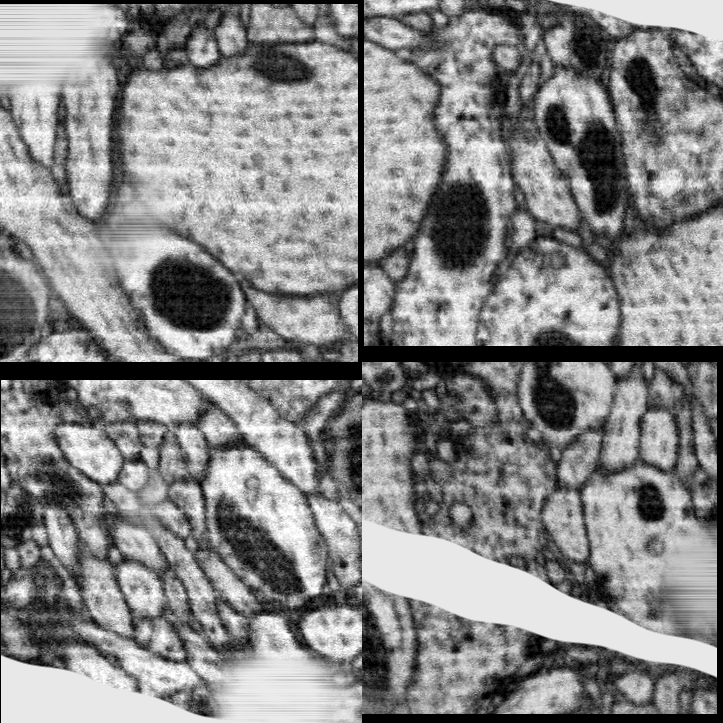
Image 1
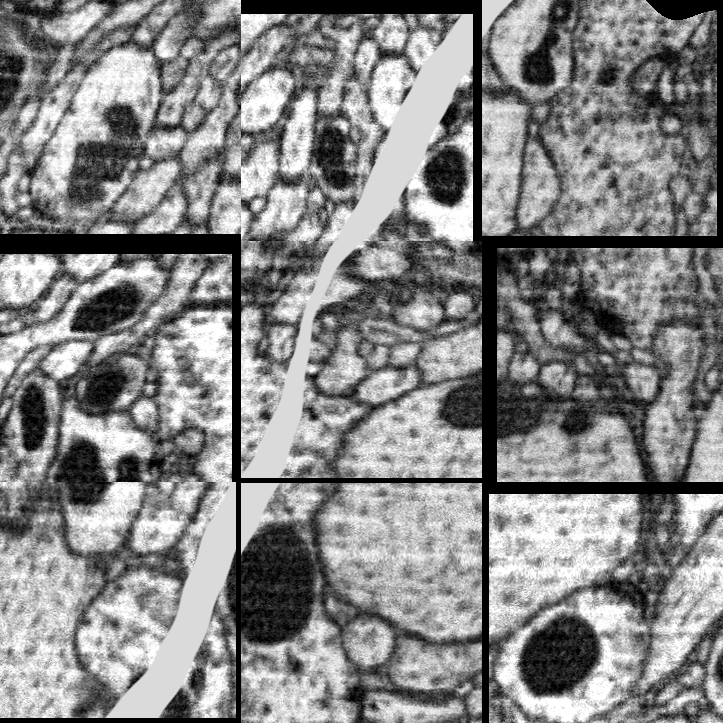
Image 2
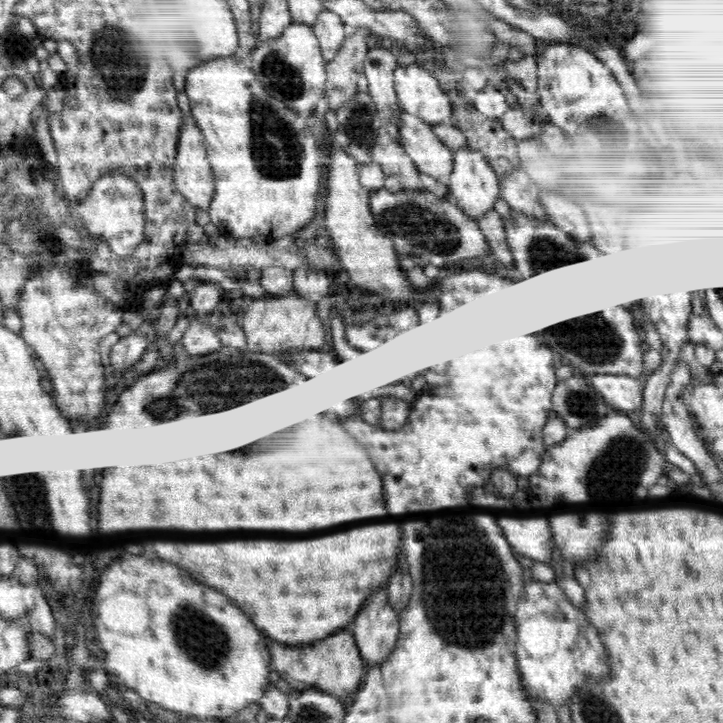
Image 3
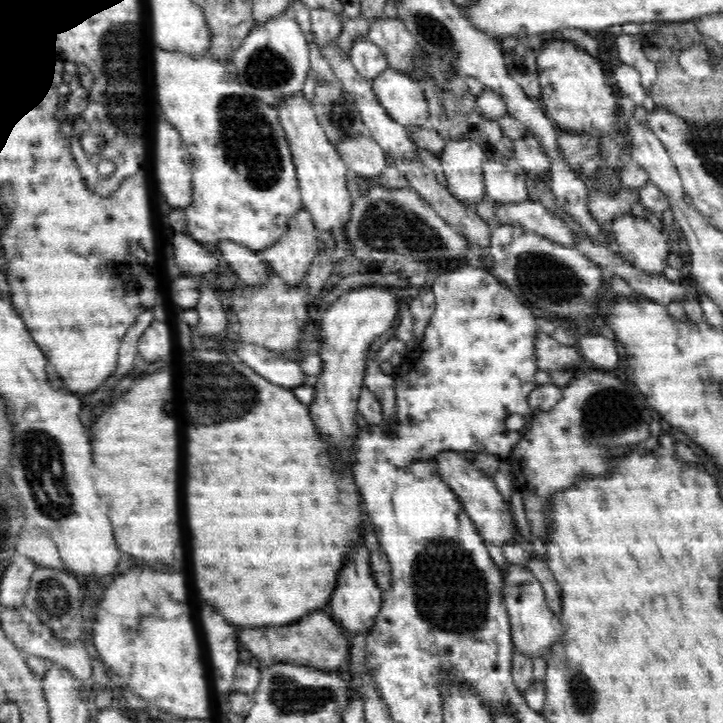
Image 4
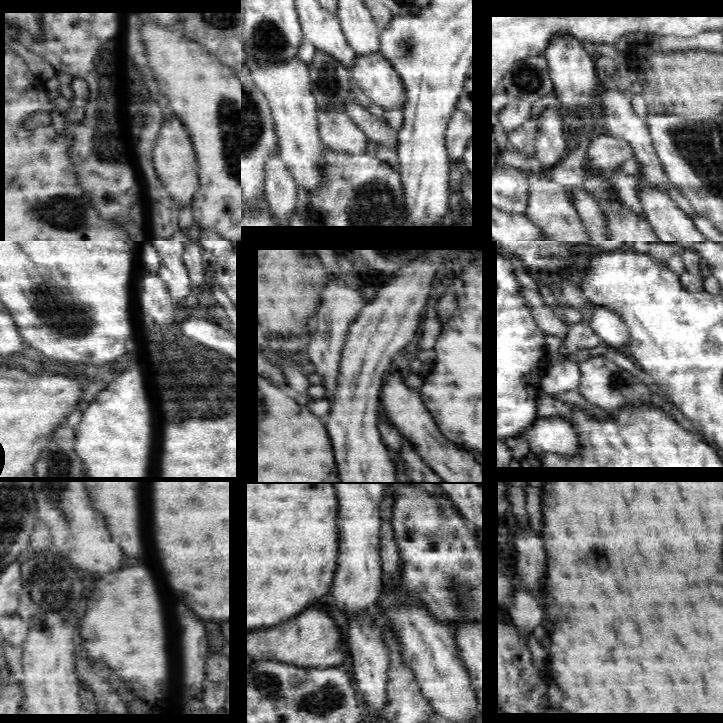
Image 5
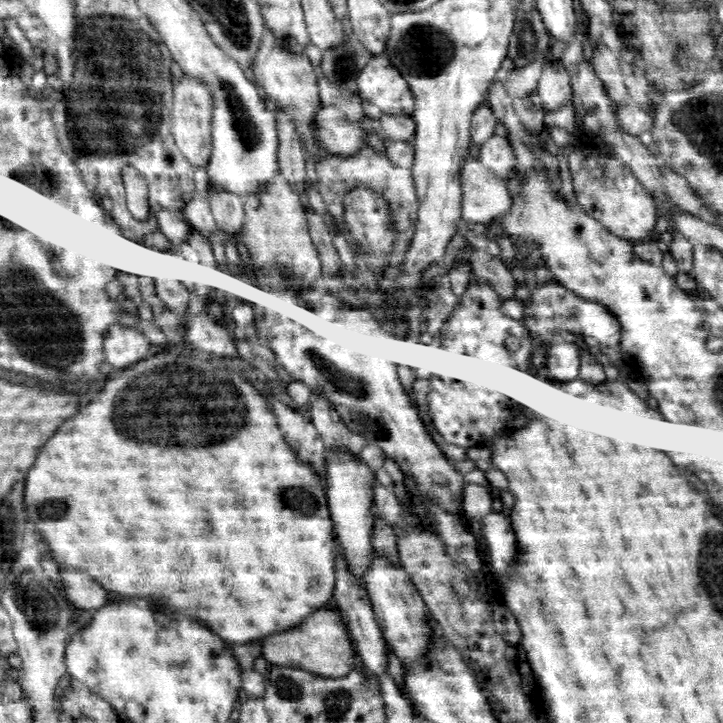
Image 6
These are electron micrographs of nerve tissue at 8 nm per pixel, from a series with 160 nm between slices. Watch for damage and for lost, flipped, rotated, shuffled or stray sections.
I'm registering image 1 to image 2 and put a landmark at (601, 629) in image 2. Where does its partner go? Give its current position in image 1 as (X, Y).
(142, 267)

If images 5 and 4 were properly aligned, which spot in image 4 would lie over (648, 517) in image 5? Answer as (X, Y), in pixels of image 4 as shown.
(628, 528)

